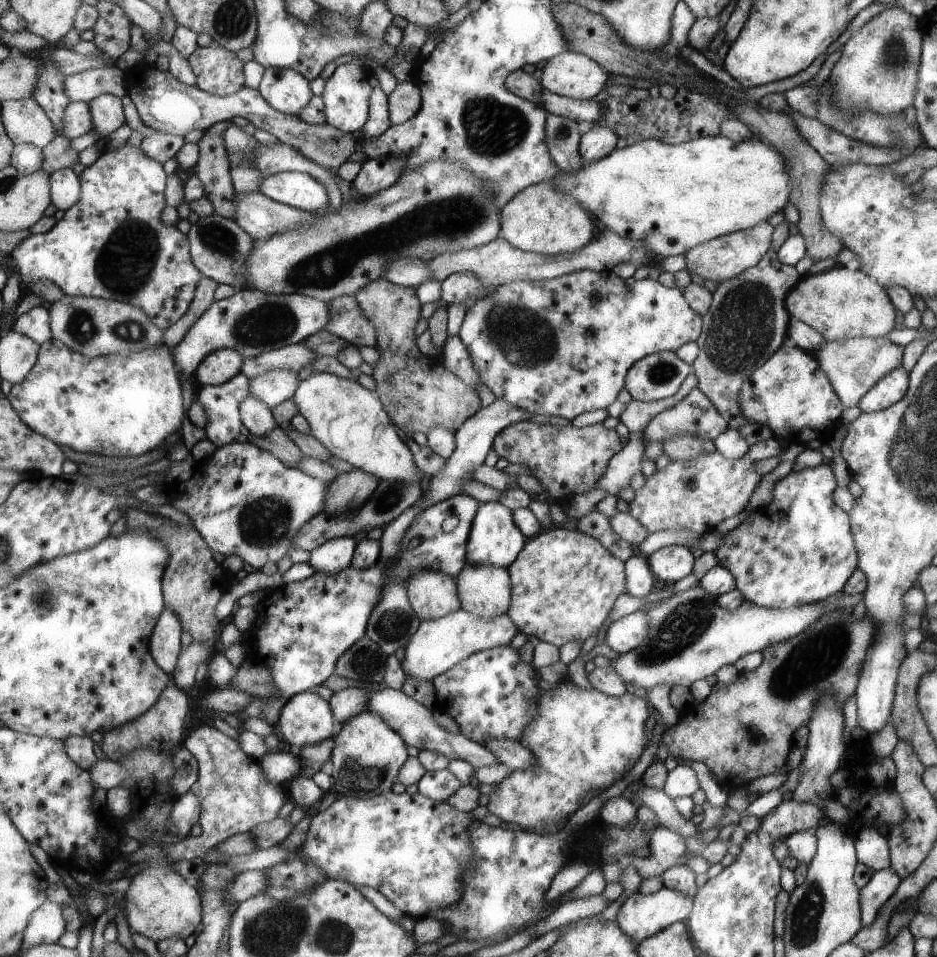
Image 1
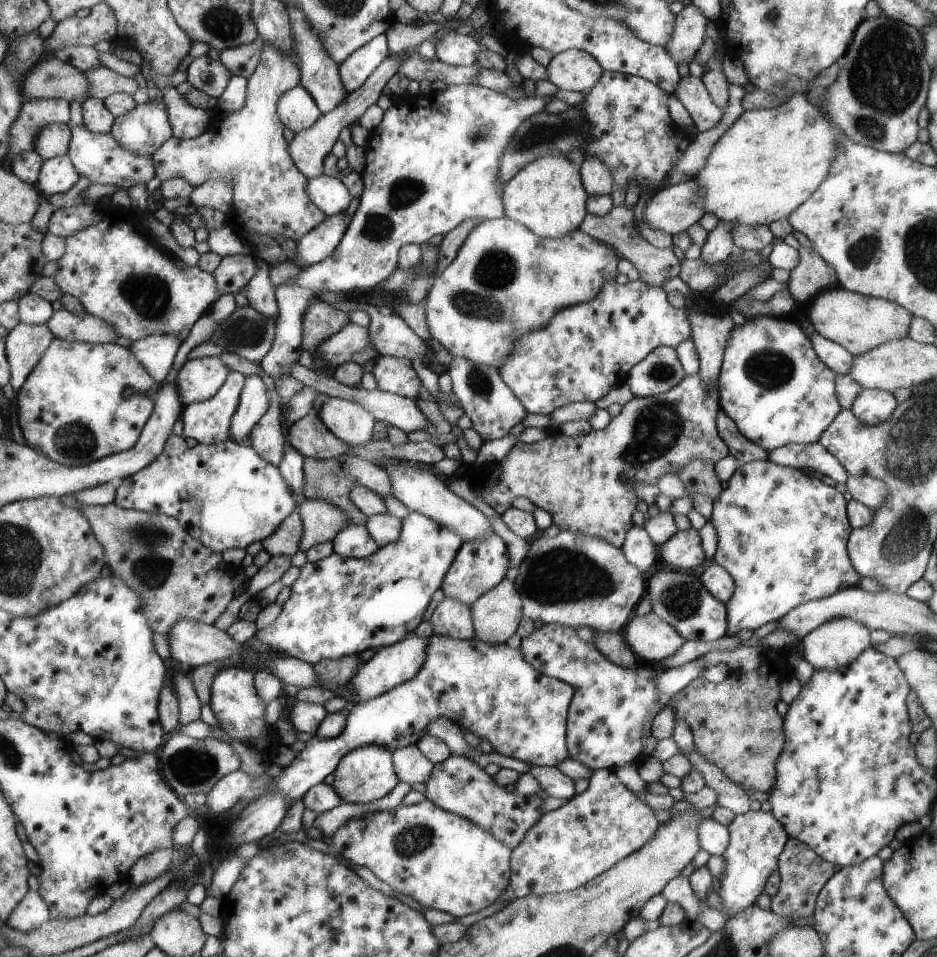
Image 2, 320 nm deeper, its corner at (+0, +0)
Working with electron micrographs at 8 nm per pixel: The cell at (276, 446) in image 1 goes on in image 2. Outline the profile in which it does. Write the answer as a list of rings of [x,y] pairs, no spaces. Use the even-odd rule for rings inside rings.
[[[305,457],[304,473],[306,487],[304,493],[307,499],[327,501],[341,507],[349,516],[351,525],[366,525],[368,517],[350,498],[352,488],[358,484],[358,480],[344,467],[344,460],[339,458],[316,459]]]

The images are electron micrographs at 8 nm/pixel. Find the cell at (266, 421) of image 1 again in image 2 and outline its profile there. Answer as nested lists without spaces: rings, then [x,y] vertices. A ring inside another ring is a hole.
[[[269,384],[269,410],[257,423],[250,434],[254,449],[275,466],[280,466],[284,459],[286,434],[283,430],[281,398],[277,395],[274,386]]]

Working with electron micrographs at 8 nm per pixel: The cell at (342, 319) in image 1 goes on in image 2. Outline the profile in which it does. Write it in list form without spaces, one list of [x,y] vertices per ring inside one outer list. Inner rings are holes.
[[[315,301],[304,316],[303,348],[313,353],[324,340],[343,330],[349,323],[351,318],[348,312],[337,310],[328,302]]]

